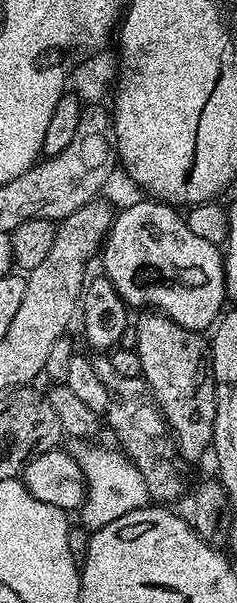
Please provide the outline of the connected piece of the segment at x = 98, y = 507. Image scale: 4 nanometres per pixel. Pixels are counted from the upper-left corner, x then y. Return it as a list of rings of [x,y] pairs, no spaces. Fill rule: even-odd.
[[[79,441],[74,444],[73,454],[83,470],[83,480],[87,483],[87,498],[84,499],[81,508],[83,520],[82,526],[88,532],[99,531],[109,521],[117,521],[117,517],[125,517],[125,513],[133,513],[133,509],[141,509],[148,506],[149,496],[145,477],[126,455],[118,450],[106,451],[103,447],[91,447],[90,442]]]

